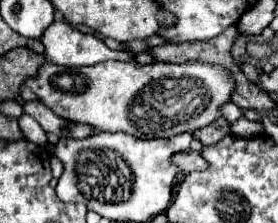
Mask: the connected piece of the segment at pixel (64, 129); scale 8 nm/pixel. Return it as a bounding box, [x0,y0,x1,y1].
[23,100,95,140]

